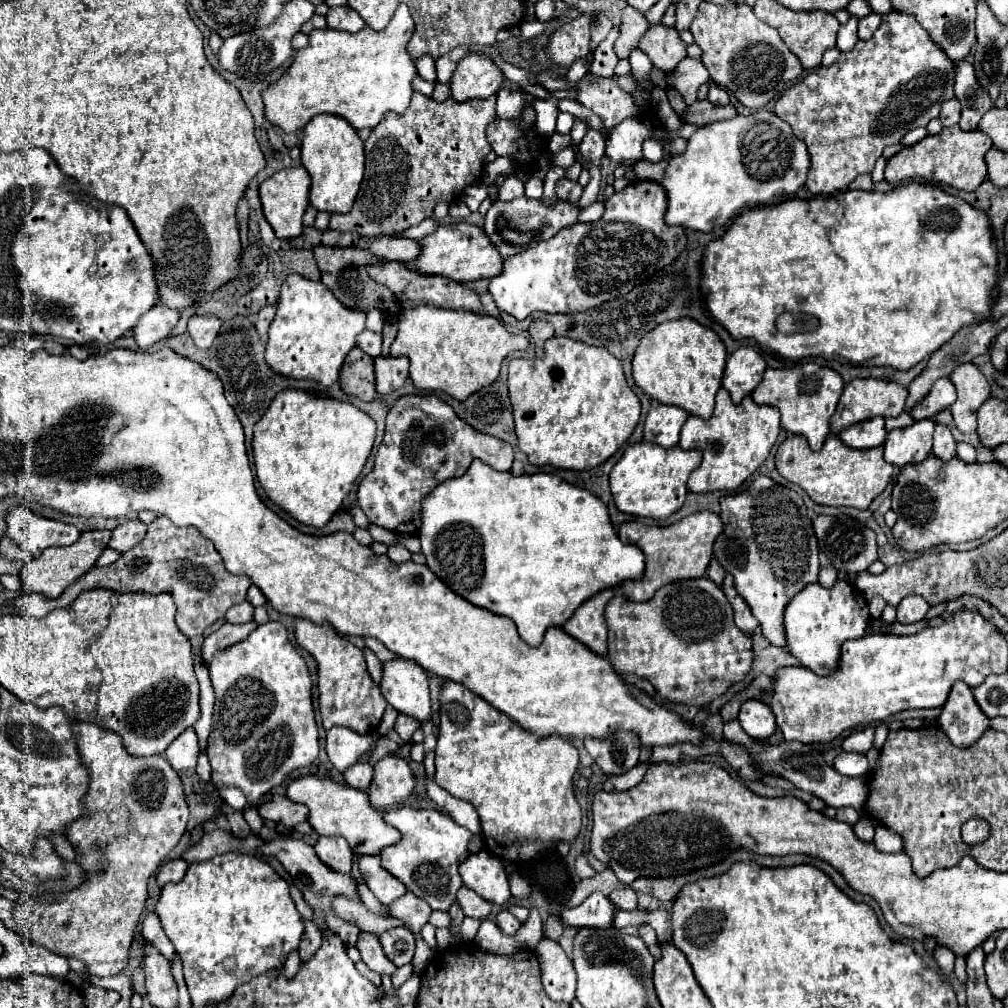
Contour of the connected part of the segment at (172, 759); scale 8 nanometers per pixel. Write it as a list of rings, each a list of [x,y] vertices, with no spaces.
[[[191,727],[191,729],[187,729],[187,733],[179,735],[179,741],[173,741],[169,745],[169,749],[165,751],[165,757],[177,773],[183,773],[183,771],[195,769],[197,753],[199,753],[199,743],[197,743],[197,735]]]

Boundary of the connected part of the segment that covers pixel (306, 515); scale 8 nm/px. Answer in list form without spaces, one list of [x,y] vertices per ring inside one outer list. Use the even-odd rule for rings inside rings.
[[[283,389],[253,433],[253,463],[267,497],[297,521],[323,527],[341,509],[375,441],[375,421],[351,403]]]

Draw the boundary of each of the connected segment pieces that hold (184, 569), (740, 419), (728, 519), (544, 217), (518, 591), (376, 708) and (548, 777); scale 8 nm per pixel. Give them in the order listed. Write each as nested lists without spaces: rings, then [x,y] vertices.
[[[157,517],[145,535],[145,539],[131,551],[123,553],[113,565],[109,567],[93,567],[87,571],[71,589],[65,589],[65,593],[57,599],[49,599],[39,593],[23,593],[15,599],[9,599],[1,603],[1,609],[13,607],[19,609],[25,615],[31,617],[45,617],[53,609],[61,609],[71,605],[79,593],[95,589],[95,587],[105,587],[113,591],[147,591],[147,593],[169,593],[175,601],[177,607],[177,627],[183,635],[195,637],[205,631],[205,627],[213,625],[217,619],[223,619],[229,607],[235,603],[245,601],[247,589],[251,581],[249,577],[237,577],[227,573],[223,559],[215,545],[205,539],[195,527],[177,527],[173,525],[171,519],[167,517]]]
[[[725,389],[717,391],[715,411],[711,419],[701,421],[699,417],[691,415],[683,429],[679,445],[683,449],[699,449],[703,451],[701,465],[689,475],[687,487],[695,493],[705,491],[733,491],[743,481],[747,481],[767,459],[771,447],[777,441],[781,431],[779,411],[769,405],[757,405],[751,397],[743,397],[739,405],[735,405]]]
[[[759,475],[749,489],[721,497],[723,531],[713,551],[721,567],[733,575],[737,593],[747,601],[769,643],[785,647],[783,609],[809,583],[819,581],[819,549],[811,517],[797,491]]]
[[[519,197],[513,201],[497,201],[491,205],[491,209],[485,215],[485,233],[491,237],[495,245],[499,245],[499,251],[503,257],[511,257],[515,253],[521,253],[525,249],[531,249],[539,241],[551,239],[555,233],[559,233],[565,227],[573,227],[579,221],[579,201],[565,201],[557,199],[555,203],[545,203],[543,199],[529,199],[529,197]]]
[[[475,459],[465,475],[455,477],[455,479],[447,479],[443,483],[439,483],[431,493],[427,493],[423,497],[423,501],[421,501],[421,507],[423,507],[421,509],[421,527],[419,527],[419,535],[417,537],[421,541],[421,551],[423,551],[425,559],[427,559],[429,569],[439,579],[443,579],[449,589],[453,589],[457,595],[465,597],[469,603],[479,605],[479,607],[483,607],[483,609],[487,609],[491,613],[497,613],[497,615],[513,619],[513,623],[517,625],[519,637],[531,647],[535,647],[535,645],[539,645],[543,641],[543,633],[545,633],[547,627],[555,627],[555,625],[561,627],[571,617],[571,613],[583,601],[587,601],[591,595],[595,595],[597,591],[601,591],[605,587],[617,587],[625,579],[641,577],[643,569],[645,569],[645,557],[643,557],[641,549],[637,545],[623,545],[619,541],[619,537],[615,535],[615,529],[613,529],[613,525],[609,521],[609,513],[607,513],[605,503],[601,499],[597,499],[595,495],[591,495],[589,491],[579,489],[575,485],[569,485],[563,479],[559,479],[557,475],[551,475],[551,473],[533,473],[533,475],[513,475],[509,471],[501,473],[501,471],[491,469],[483,461]]]
[[[297,619],[295,623],[297,643],[317,661],[317,689],[319,689],[319,715],[323,729],[347,727],[355,733],[371,733],[379,725],[387,701],[379,693],[379,685],[371,679],[367,671],[365,657],[361,649],[341,639],[327,623],[311,625],[309,621]]]
[[[443,681],[439,703],[439,715],[445,717],[445,727],[439,727],[435,781],[453,797],[469,801],[475,807],[487,851],[503,861],[527,861],[539,851],[553,847],[559,839],[571,843],[581,829],[581,807],[573,795],[573,775],[579,763],[577,749],[559,735],[535,737],[527,733],[507,715],[455,681]]]

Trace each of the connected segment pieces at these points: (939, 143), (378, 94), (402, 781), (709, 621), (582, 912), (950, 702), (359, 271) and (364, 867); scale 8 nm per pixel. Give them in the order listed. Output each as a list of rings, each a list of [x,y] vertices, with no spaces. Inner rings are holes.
[[[959,125],[943,129],[939,135],[927,135],[923,141],[911,147],[903,147],[897,155],[887,161],[885,167],[885,181],[891,185],[899,185],[907,179],[923,177],[933,183],[945,183],[963,191],[977,189],[985,177],[985,153],[993,147],[991,139],[981,131],[963,131]]]
[[[399,5],[393,19],[383,31],[373,31],[369,27],[363,27],[357,33],[343,33],[343,31],[331,31],[331,29],[315,29],[309,33],[309,45],[301,51],[297,51],[291,67],[287,73],[271,85],[267,91],[263,91],[265,99],[265,113],[267,119],[287,131],[295,133],[301,131],[315,115],[331,113],[347,119],[355,129],[363,127],[377,127],[379,121],[389,113],[403,113],[409,107],[411,95],[413,95],[413,79],[417,77],[415,59],[407,51],[407,43],[413,37],[415,23],[411,19],[411,13],[407,5]]]
[[[389,755],[375,763],[375,775],[369,789],[369,801],[377,809],[405,801],[415,789],[415,775],[409,763]]]
[[[707,577],[673,581],[655,591],[655,595],[643,603],[615,595],[605,607],[605,621],[609,629],[607,657],[611,659],[615,671],[649,679],[665,701],[683,701],[687,705],[703,707],[717,695],[725,693],[731,683],[741,681],[751,669],[751,637],[735,627],[733,609],[727,603],[721,587]]]
[[[591,893],[579,907],[561,911],[561,919],[569,927],[599,927],[607,929],[613,925],[617,907],[603,893]]]
[[[955,681],[945,705],[941,707],[937,725],[947,733],[953,745],[969,747],[987,731],[989,719],[981,713],[971,687],[963,681]]]
[[[323,245],[313,247],[313,255],[315,255],[317,267],[321,271],[321,283],[327,285],[345,307],[355,307],[355,309],[363,309],[363,311],[367,311],[369,307],[381,307],[387,311],[387,305],[383,305],[383,303],[391,301],[393,293],[387,287],[375,283],[365,271],[365,265],[379,263],[379,257],[375,257],[373,253],[367,253],[367,249],[359,249],[359,247],[323,247]]]
[[[361,855],[361,857],[357,857],[357,867],[359,867],[359,873],[361,873],[363,881],[367,883],[367,887],[373,891],[373,895],[381,903],[391,905],[395,899],[405,895],[405,891],[407,891],[405,885],[399,879],[395,879],[381,865],[379,855]]]

